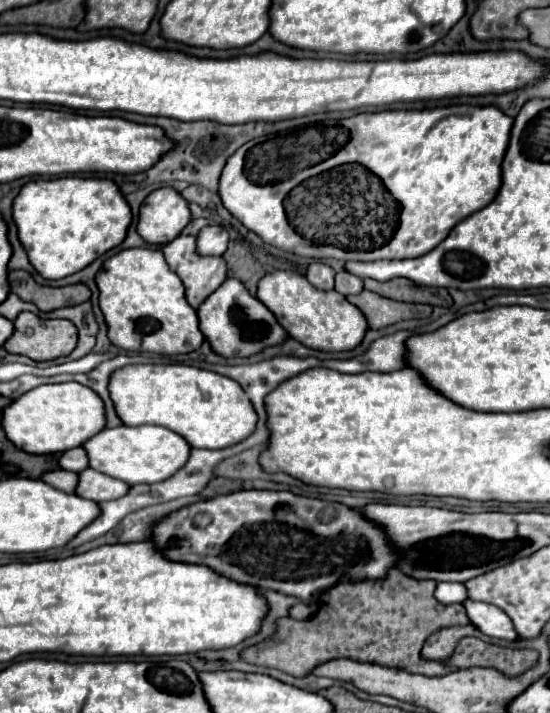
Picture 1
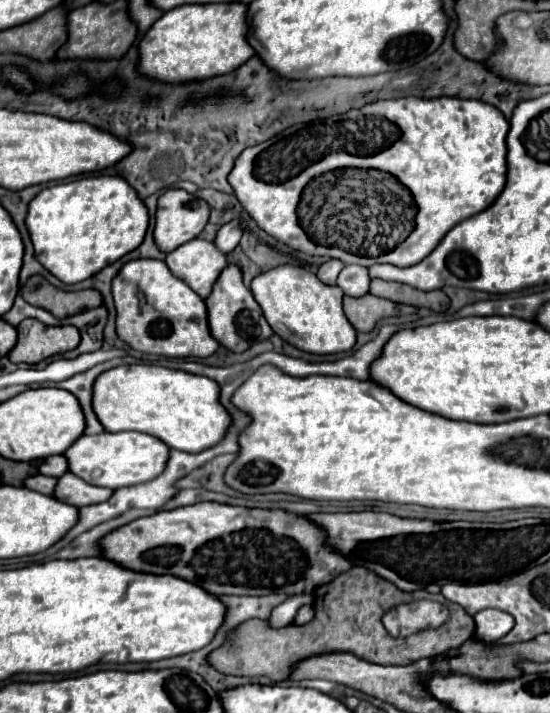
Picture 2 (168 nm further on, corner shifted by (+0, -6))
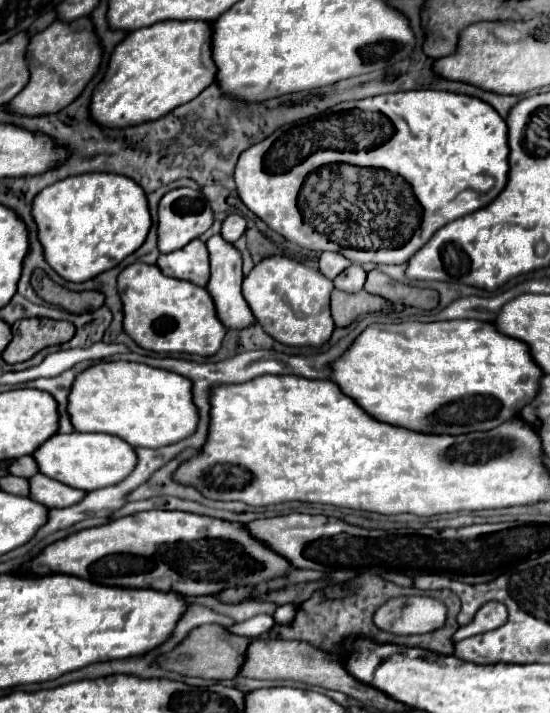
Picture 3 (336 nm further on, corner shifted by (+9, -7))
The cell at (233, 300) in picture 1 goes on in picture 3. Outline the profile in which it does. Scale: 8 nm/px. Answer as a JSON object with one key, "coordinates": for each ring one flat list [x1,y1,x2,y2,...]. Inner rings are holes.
{"coordinates":[[219,234,209,238,207,248,209,248,209,258,211,258,211,278,207,282,207,292,211,294,211,298,215,302,217,318,221,320,221,324,227,330,243,330,243,328,253,326,257,320,253,318,251,308,247,306,247,302,245,302,245,298,241,294,241,280,243,280,241,254,233,248,233,244,225,242]]}

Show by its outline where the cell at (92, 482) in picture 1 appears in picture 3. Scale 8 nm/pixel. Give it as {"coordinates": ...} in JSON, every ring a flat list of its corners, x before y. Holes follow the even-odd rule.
{"coordinates":[[35,474,29,482,31,482,31,500,37,500,39,504,45,504,47,508,65,508,85,498,83,490,65,486,45,474]]}

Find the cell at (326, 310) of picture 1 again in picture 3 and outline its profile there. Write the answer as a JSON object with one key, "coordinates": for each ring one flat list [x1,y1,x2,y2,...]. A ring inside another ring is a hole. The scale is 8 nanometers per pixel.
{"coordinates":[[271,256,261,260,243,280,243,298,247,300,253,316,263,330,287,346,313,346,319,348,329,342,335,324,329,310,329,296,333,282,319,270,311,270,301,262,285,256]]}

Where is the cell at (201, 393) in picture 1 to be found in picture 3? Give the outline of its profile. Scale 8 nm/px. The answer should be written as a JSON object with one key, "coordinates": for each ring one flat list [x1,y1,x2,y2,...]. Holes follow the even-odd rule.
{"coordinates":[[99,362,83,370,69,394,69,414,79,432,115,434,131,446,163,448,185,440,197,428,197,410,189,396,189,380,175,372,149,368,137,362]]}

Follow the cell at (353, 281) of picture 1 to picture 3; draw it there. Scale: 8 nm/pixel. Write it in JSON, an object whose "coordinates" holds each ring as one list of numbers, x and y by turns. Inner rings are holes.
{"coordinates":[[351,264,345,272,341,272,333,284,337,290,343,290,343,292,349,292,349,294,355,294,355,292,361,292,363,290,363,284,365,284,365,270,357,264]]}

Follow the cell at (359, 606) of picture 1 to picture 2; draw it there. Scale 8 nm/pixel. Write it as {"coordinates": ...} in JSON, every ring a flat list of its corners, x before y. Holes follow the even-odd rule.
{"coordinates":[[352,567,314,591,314,619,310,623,272,629,266,621,248,619,228,633,226,643,208,655,208,663,224,675,270,677,272,681,284,681,296,661,322,651,350,651,360,659,378,665,410,665,418,659,436,657,460,647,466,639,470,639,470,635,474,635,474,619,452,601,448,601,452,619,434,631,420,631,418,635,406,639,394,639,390,633,386,633,380,621,384,611,398,603,408,603,422,597,444,599,442,595,432,595,428,591,400,591,394,587,394,583,374,575,372,571,366,571,364,567]]}

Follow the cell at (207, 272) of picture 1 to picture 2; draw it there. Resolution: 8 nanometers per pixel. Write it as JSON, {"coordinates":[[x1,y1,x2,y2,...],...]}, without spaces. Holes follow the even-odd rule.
{"coordinates":[[192,239,168,253,166,265,176,277,184,279,202,299,206,299,226,265,226,255,210,241]]}

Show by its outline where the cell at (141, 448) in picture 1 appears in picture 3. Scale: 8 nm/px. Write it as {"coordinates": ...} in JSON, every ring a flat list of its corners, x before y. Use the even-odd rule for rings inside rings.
{"coordinates":[[55,434,45,444,41,444,41,448,33,456,39,464,41,474,87,492,121,482,125,476,129,476,129,472,133,472,133,464,137,464,137,456,133,456,133,446,127,444,123,438,111,434]]}

